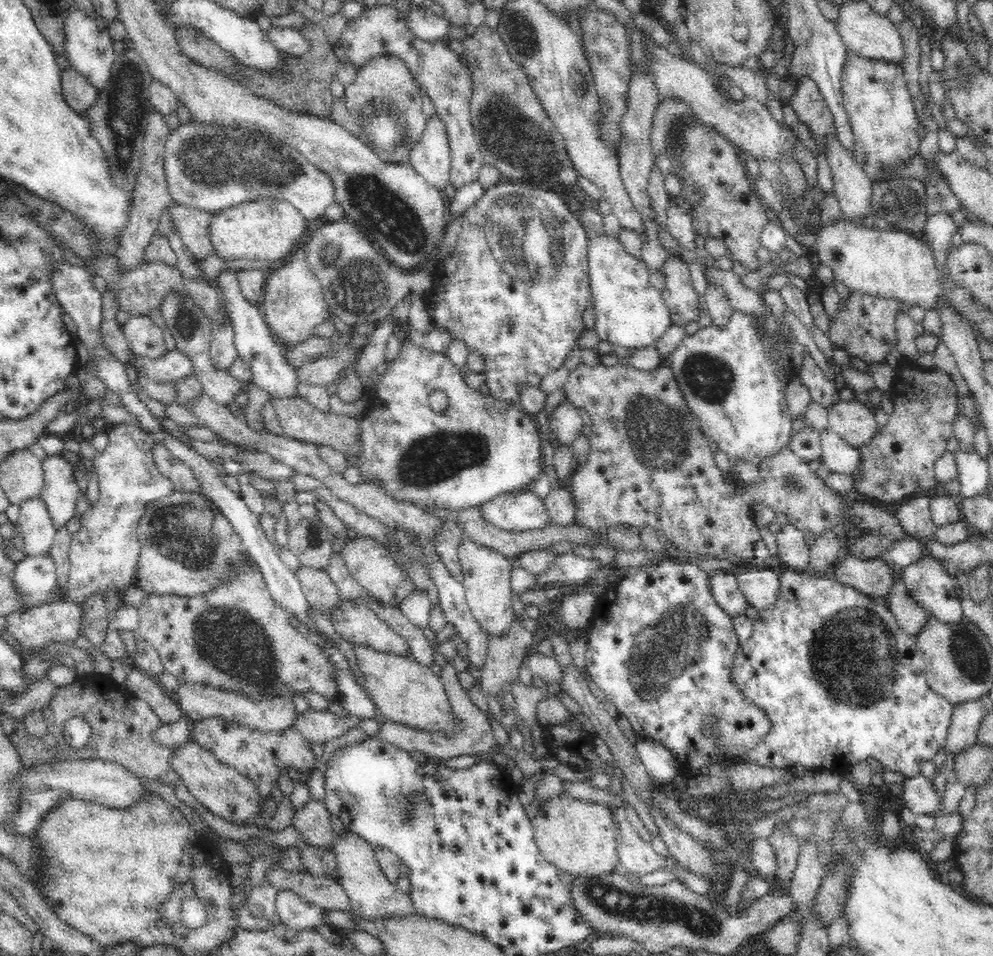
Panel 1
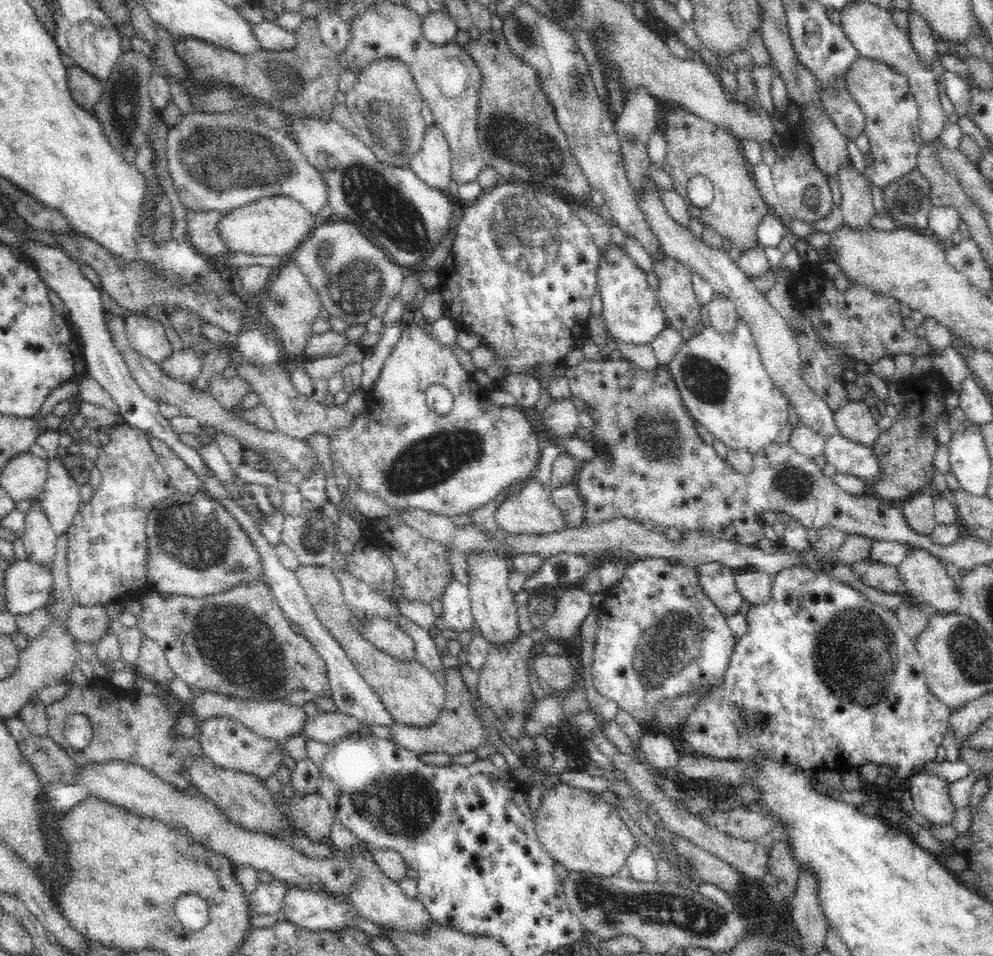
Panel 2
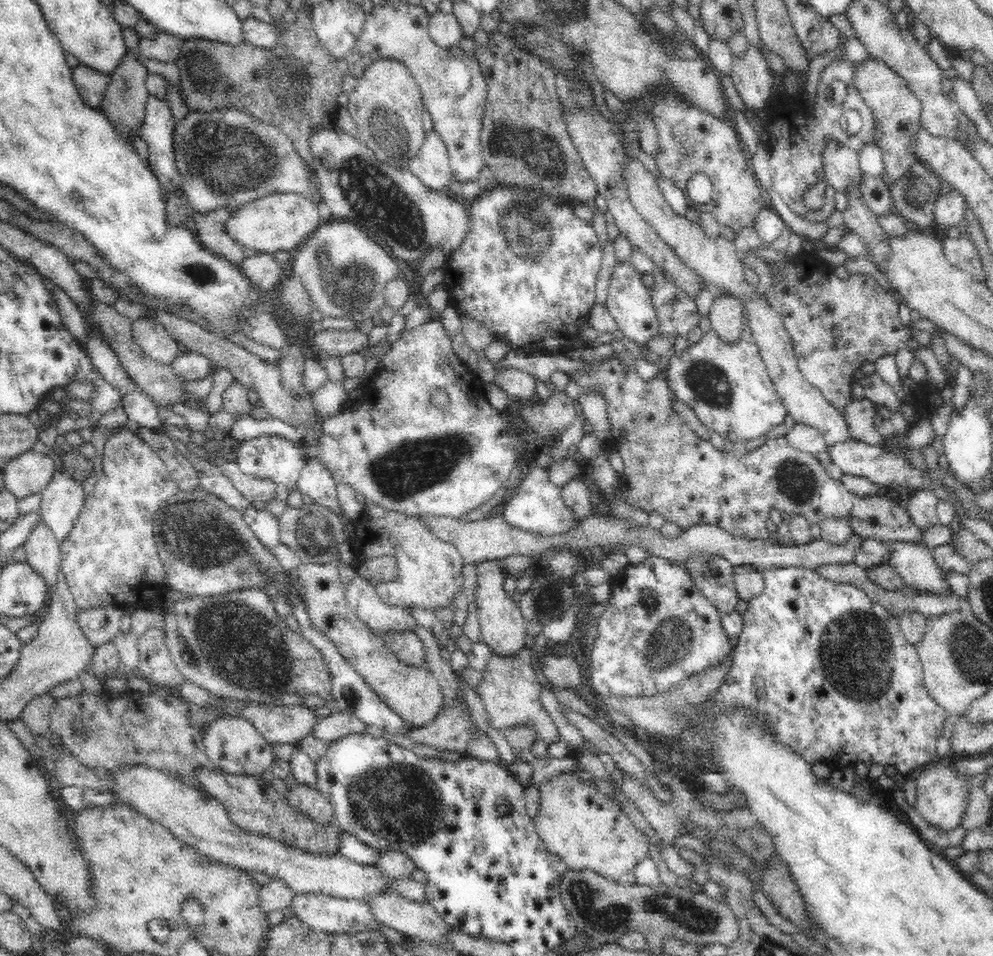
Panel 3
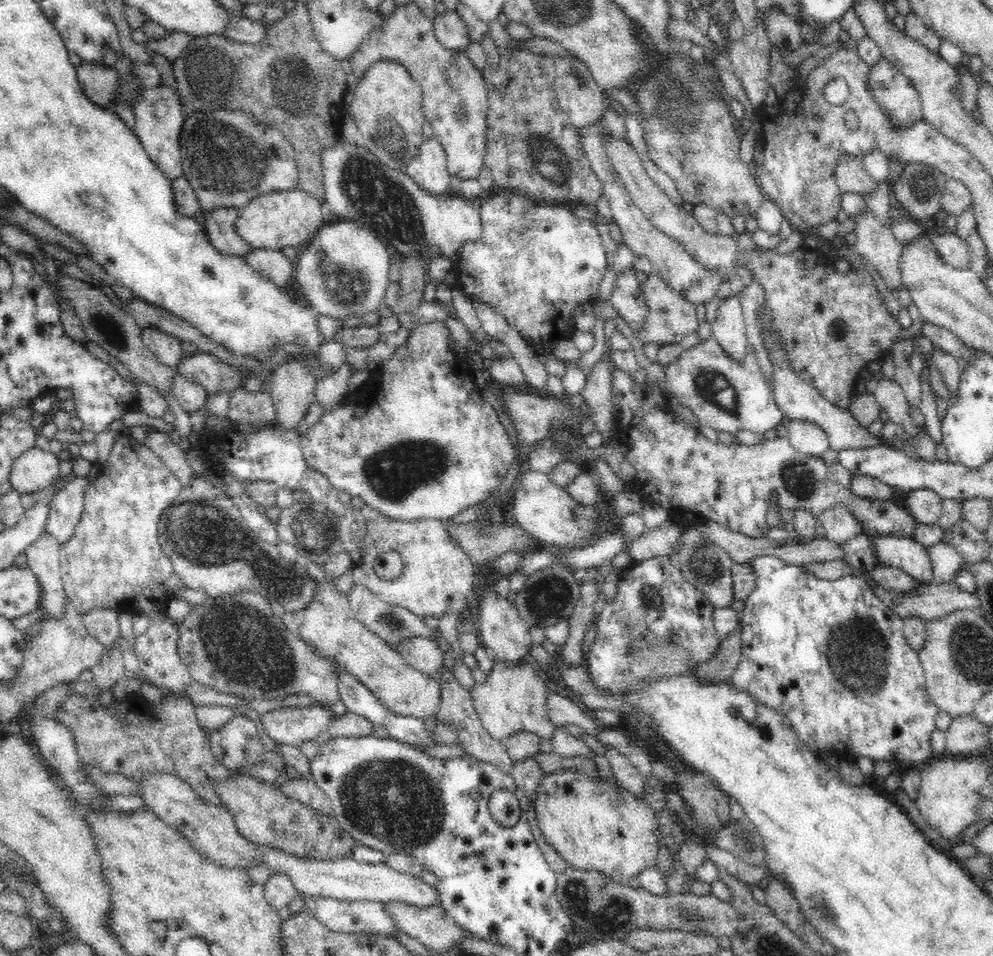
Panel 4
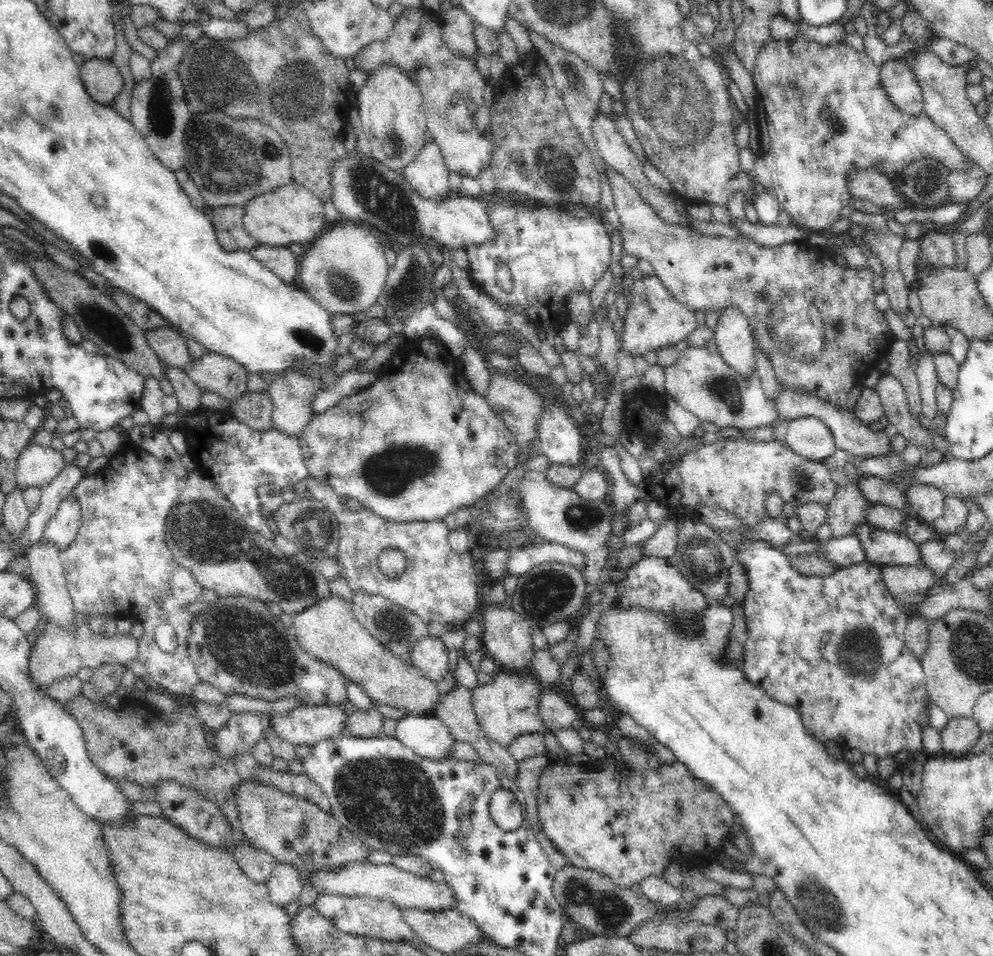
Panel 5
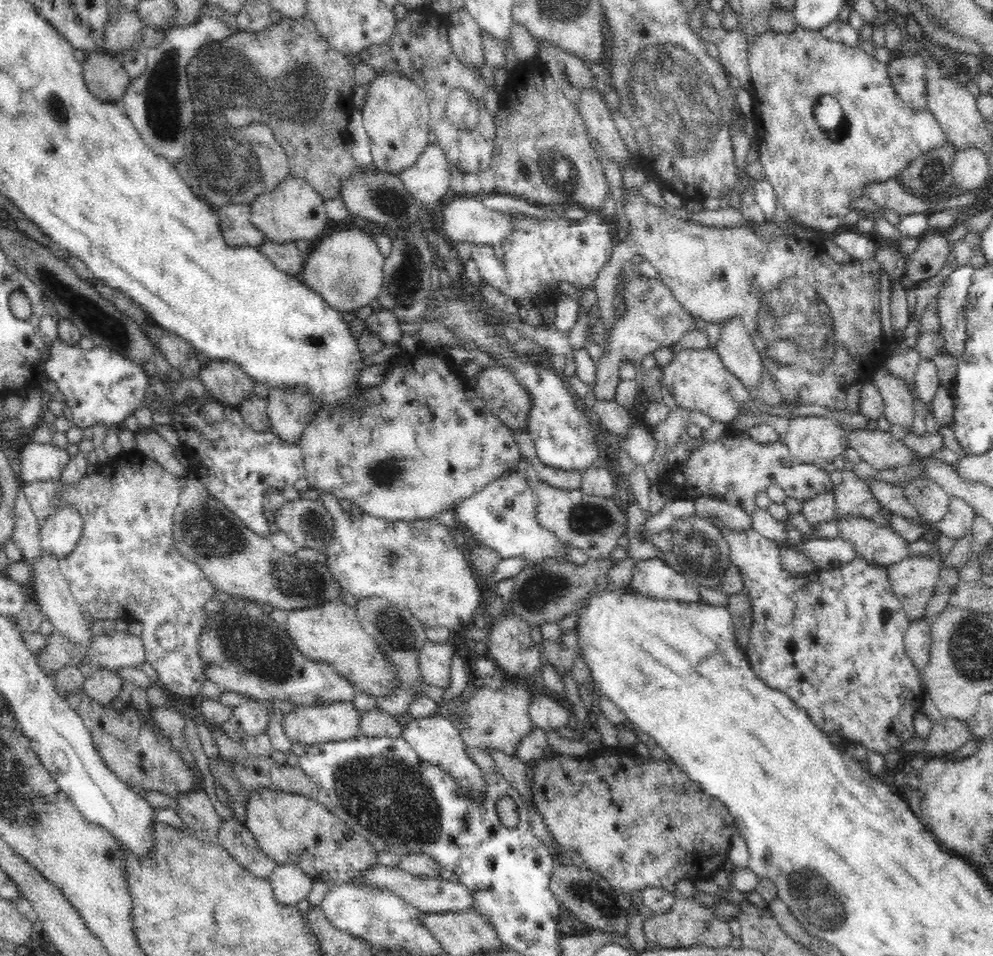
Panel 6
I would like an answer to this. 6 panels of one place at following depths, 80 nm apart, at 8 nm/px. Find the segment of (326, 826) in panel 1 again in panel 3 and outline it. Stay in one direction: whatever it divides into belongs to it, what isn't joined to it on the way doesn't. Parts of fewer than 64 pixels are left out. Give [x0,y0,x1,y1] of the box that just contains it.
[286,786,334,823]

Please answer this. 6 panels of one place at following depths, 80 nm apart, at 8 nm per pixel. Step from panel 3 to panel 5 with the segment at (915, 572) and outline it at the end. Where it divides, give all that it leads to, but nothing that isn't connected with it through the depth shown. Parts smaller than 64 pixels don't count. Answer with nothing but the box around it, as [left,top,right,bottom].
[852,522,923,566]

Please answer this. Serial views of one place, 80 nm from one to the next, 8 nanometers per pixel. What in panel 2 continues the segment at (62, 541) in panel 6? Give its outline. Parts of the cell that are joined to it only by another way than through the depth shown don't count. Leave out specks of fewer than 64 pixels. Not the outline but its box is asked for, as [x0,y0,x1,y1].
[37,455,82,537]

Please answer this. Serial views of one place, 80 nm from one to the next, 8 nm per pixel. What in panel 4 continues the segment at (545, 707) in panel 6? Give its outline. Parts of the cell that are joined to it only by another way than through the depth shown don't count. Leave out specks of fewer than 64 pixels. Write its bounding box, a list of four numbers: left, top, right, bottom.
[547,691,602,739]

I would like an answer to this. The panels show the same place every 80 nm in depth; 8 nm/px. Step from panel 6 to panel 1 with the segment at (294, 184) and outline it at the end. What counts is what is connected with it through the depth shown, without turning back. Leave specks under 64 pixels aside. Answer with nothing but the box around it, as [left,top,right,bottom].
[210,198,309,262]

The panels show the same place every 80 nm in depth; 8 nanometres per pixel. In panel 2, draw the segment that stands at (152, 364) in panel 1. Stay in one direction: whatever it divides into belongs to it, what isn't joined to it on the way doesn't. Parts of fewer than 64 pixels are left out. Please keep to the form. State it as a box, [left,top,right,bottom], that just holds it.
[158,348,203,383]

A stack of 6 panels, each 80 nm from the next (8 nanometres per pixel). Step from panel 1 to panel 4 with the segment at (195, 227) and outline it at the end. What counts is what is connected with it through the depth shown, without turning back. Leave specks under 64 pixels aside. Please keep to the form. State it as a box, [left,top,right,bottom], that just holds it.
[203,207,251,256]

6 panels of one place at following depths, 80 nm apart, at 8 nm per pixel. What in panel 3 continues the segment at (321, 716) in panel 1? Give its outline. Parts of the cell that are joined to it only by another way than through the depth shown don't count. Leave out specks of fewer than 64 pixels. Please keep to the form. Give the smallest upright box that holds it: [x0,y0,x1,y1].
[311,711,366,743]

